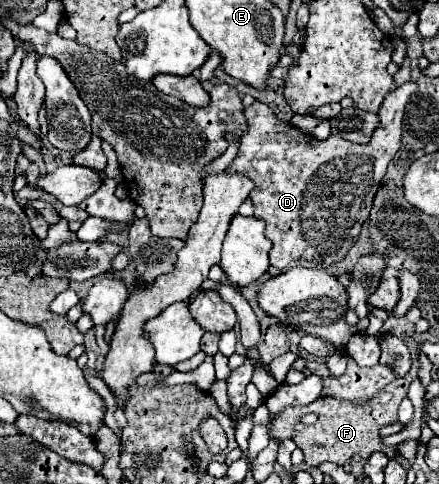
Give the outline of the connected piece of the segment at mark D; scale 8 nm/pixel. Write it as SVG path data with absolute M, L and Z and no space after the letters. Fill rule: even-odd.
M404 83L396 91L386 95L382 103L382 111L378 113L380 125L374 129L370 143L364 145L356 145L352 141L334 135L330 135L324 141L318 141L312 135L300 133L292 123L280 121L270 109L270 105L262 101L254 101L254 105L246 107L244 115L246 115L248 129L244 131L246 135L242 135L238 155L228 165L228 171L246 173L256 185L254 191L250 193L250 199L254 205L254 217L266 221L266 237L272 241L272 249L270 249L272 267L284 271L298 261L330 265L344 259L348 249L358 239L364 221L368 219L372 199L378 191L378 183L384 177L388 163L394 159L396 151L400 149L404 109L414 93L416 93L416 85Z

